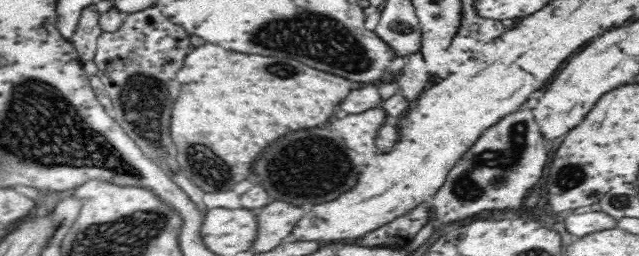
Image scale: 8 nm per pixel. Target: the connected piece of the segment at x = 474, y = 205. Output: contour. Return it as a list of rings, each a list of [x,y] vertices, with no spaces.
[[[534,108],[517,109],[505,115],[498,123],[491,125],[470,146],[470,149],[457,160],[454,169],[450,170],[450,177],[446,179],[444,187],[436,193],[432,205],[436,209],[436,217],[440,223],[452,223],[480,213],[484,209],[516,209],[520,207],[522,199],[528,191],[526,187],[536,185],[536,181],[544,175],[544,165],[550,159],[548,141],[542,135],[542,128],[534,118]]]

